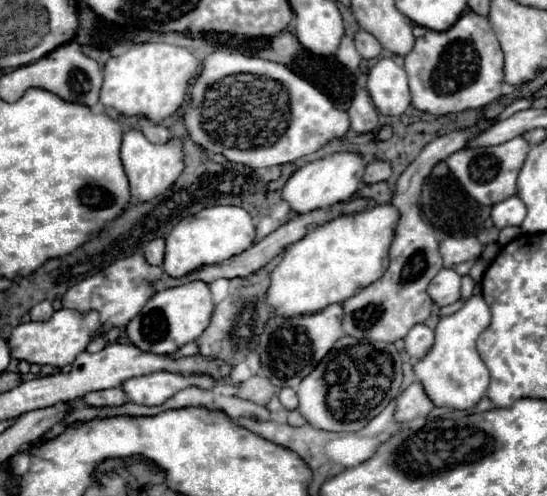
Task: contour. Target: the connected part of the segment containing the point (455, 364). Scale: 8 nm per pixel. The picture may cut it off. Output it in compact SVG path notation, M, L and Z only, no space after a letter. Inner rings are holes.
M473 295L457 313L443 317L435 329L435 345L433 349L425 355L425 359L415 363L415 375L417 379L423 383L427 395L433 399L435 405L439 407L451 407L451 409L471 409L473 405L477 405L481 401L481 397L485 395L487 387L489 387L489 371L485 367L485 363L481 361L475 345L477 339L481 335L481 331L485 331L485 327L489 327L489 307L485 303L485 299L481 295Z

